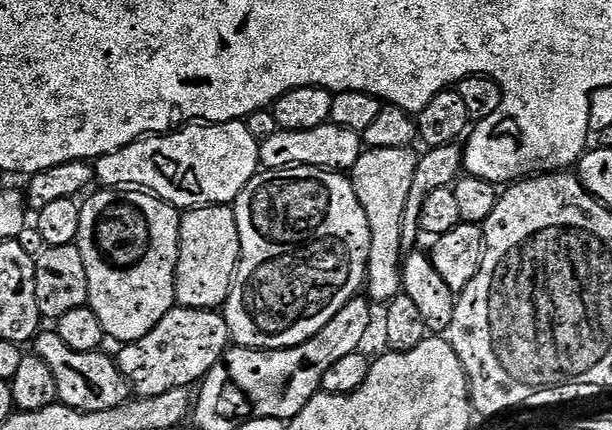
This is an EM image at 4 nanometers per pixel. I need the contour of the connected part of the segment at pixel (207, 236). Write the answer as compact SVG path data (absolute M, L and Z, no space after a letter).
M196 213L190 232L182 243L182 261L178 265L178 295L183 308L194 307L198 311L218 311L230 299L238 270L242 267L242 235L255 238L254 222L249 213Z

